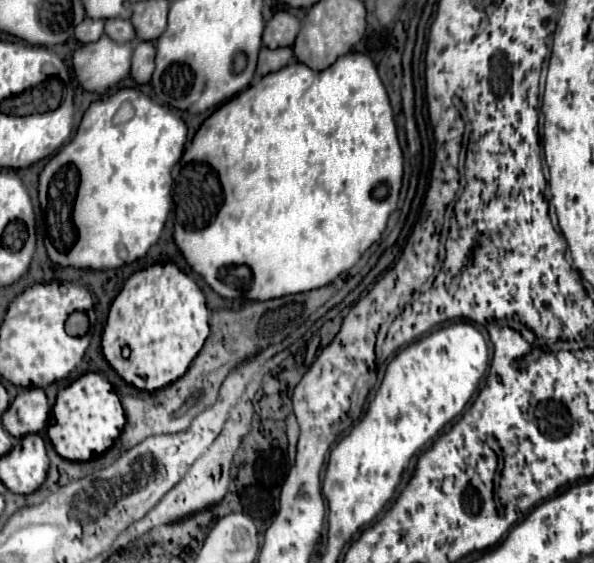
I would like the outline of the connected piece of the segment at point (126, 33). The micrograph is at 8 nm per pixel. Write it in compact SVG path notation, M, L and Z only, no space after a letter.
M107 19L105 21L105 35L109 35L115 43L133 43L135 41L135 27L127 19Z

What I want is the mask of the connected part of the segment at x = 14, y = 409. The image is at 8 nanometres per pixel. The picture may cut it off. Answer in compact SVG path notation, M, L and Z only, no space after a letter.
M43 389L21 391L9 409L3 413L1 423L13 437L39 433L45 429L49 417L49 403Z

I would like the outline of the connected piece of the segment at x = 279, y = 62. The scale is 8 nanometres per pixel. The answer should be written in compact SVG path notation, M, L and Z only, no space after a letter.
M263 47L259 53L259 65L257 65L257 77L263 77L267 73L279 71L293 59L291 47L279 47L279 49L267 49Z

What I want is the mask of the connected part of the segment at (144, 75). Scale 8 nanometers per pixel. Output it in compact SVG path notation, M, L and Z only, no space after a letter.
M139 41L133 49L131 77L137 83L147 83L155 69L155 45L151 41Z

